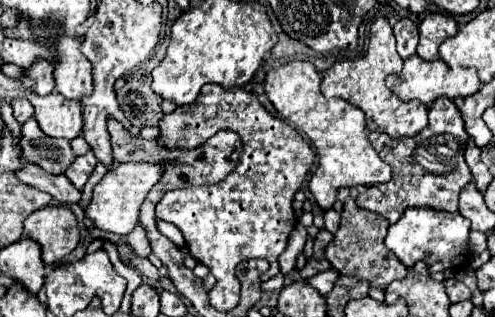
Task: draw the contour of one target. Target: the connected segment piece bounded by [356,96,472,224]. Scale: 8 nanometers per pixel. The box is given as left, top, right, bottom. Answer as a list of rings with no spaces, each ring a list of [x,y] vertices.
[[[442,96],[430,106],[428,126],[412,138],[390,138],[384,132],[372,132],[370,142],[378,156],[392,168],[394,176],[390,182],[380,186],[370,186],[356,202],[372,212],[382,214],[390,224],[398,222],[410,206],[430,206],[444,212],[458,212],[460,190],[472,180],[468,164],[464,162],[464,146],[468,134],[464,130],[462,116],[456,104]]]

